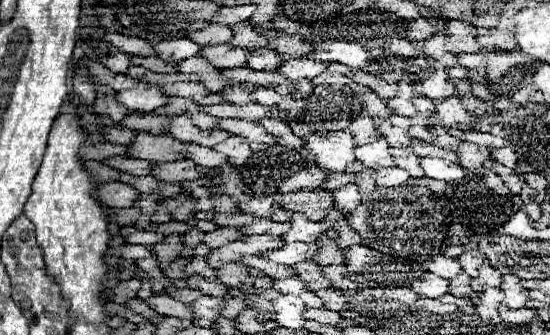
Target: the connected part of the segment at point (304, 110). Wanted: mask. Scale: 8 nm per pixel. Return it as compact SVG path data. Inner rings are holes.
M343 75L343 85L341 87L333 87L333 85L317 85L313 87L313 91L309 95L295 91L295 93L287 93L287 95L279 95L273 89L263 89L259 87L255 91L255 101L261 101L263 105L269 107L277 107L281 111L287 111L287 121L291 123L291 129L295 135L303 137L307 133L327 133L327 131L339 131L339 129L349 129L349 125L363 113L363 105L357 99L359 93L359 85L355 85L355 81L347 75Z

